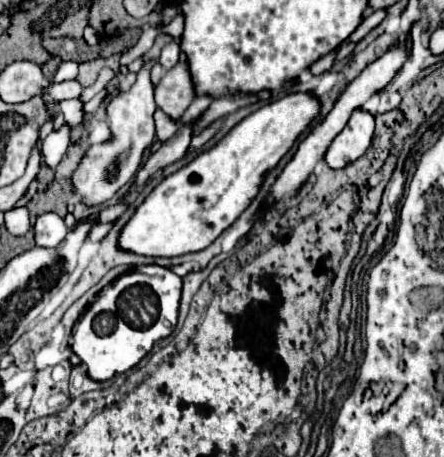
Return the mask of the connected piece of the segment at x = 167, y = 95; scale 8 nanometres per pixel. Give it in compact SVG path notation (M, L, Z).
M180 56L180 62L172 70L168 70L156 86L156 104L178 122L178 118L184 114L194 98L196 92L192 86L188 64L186 58Z

